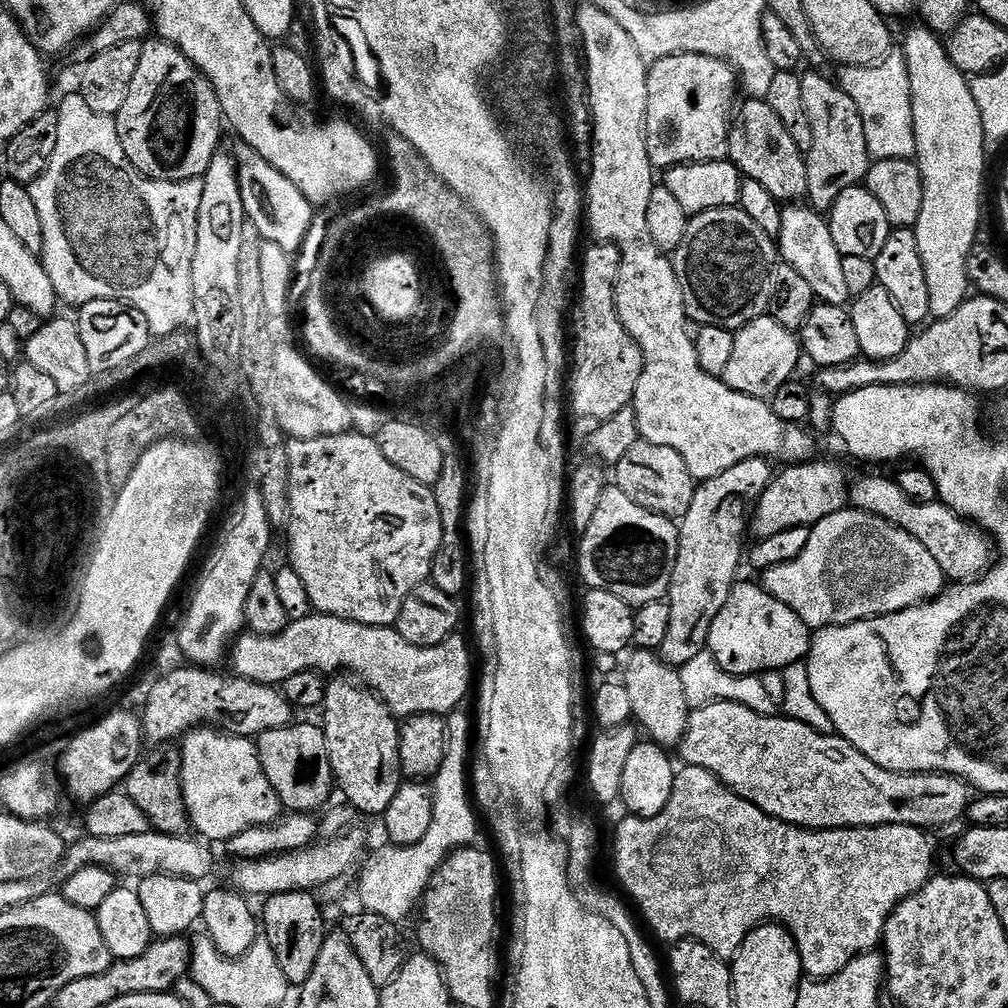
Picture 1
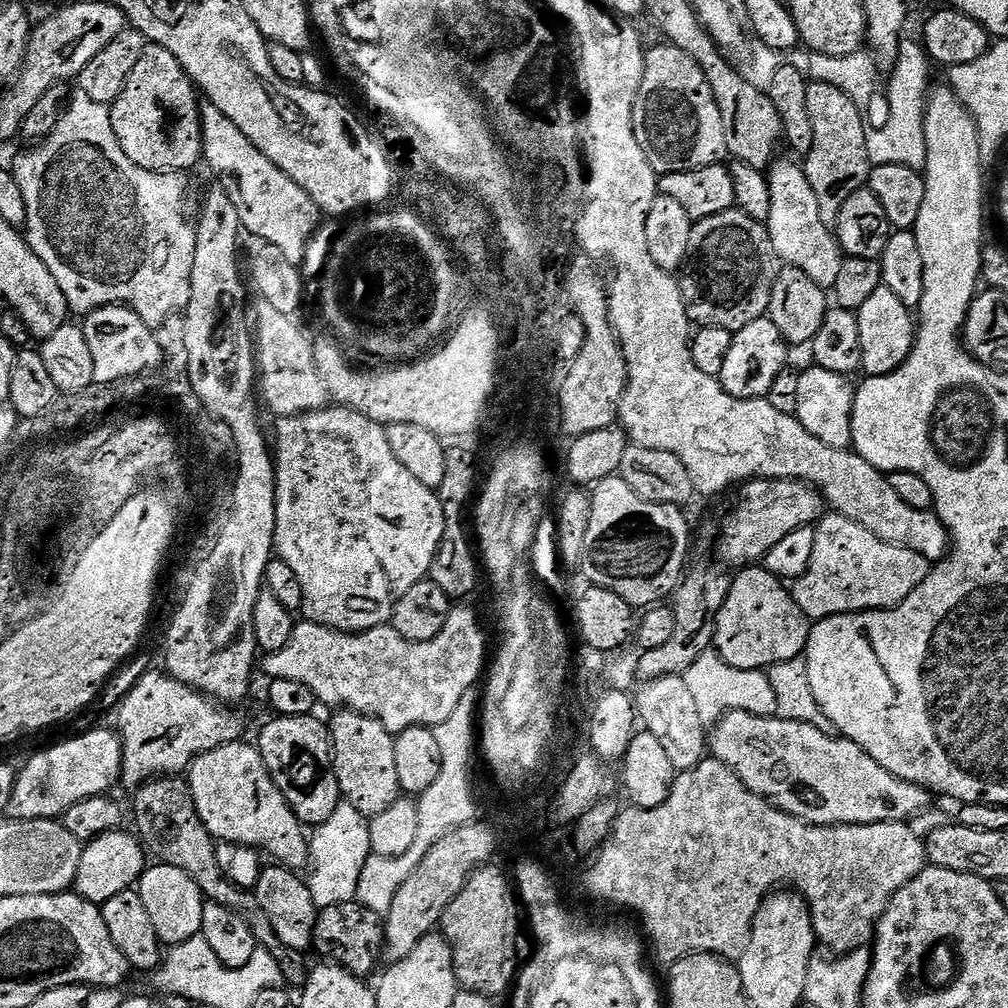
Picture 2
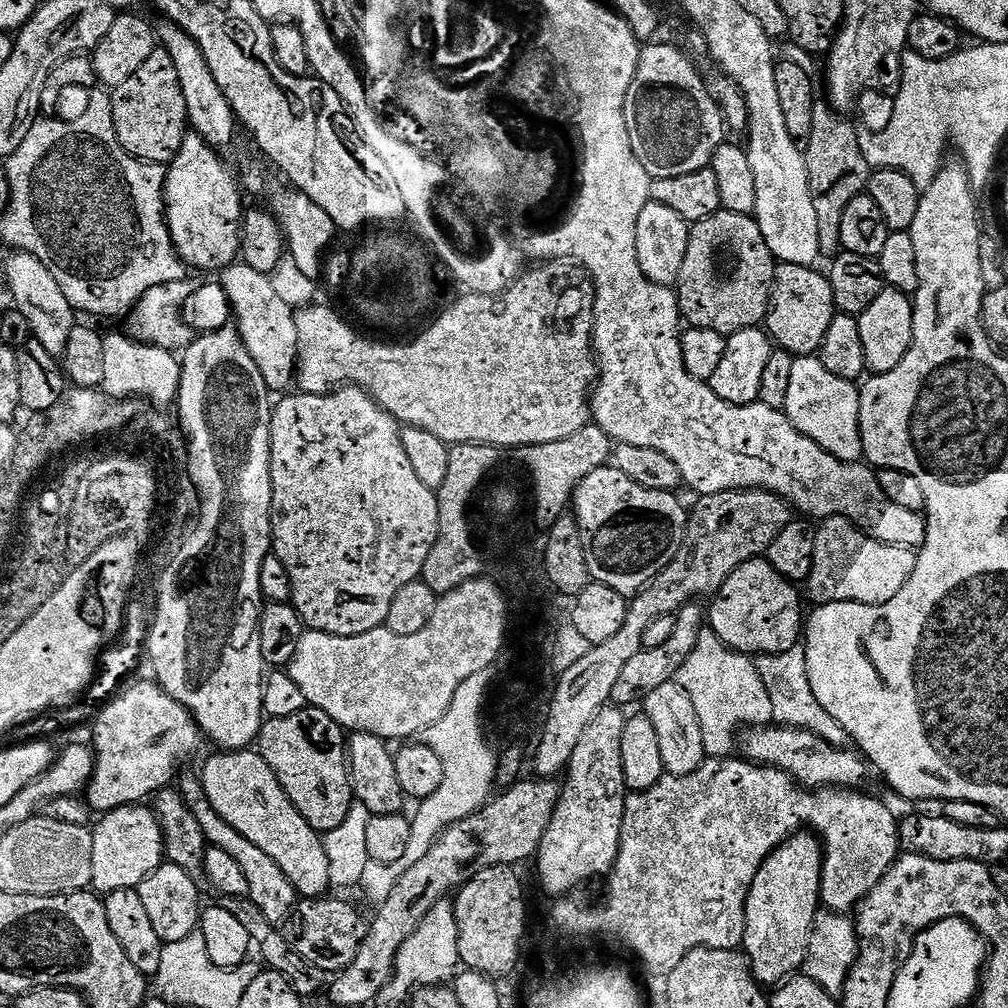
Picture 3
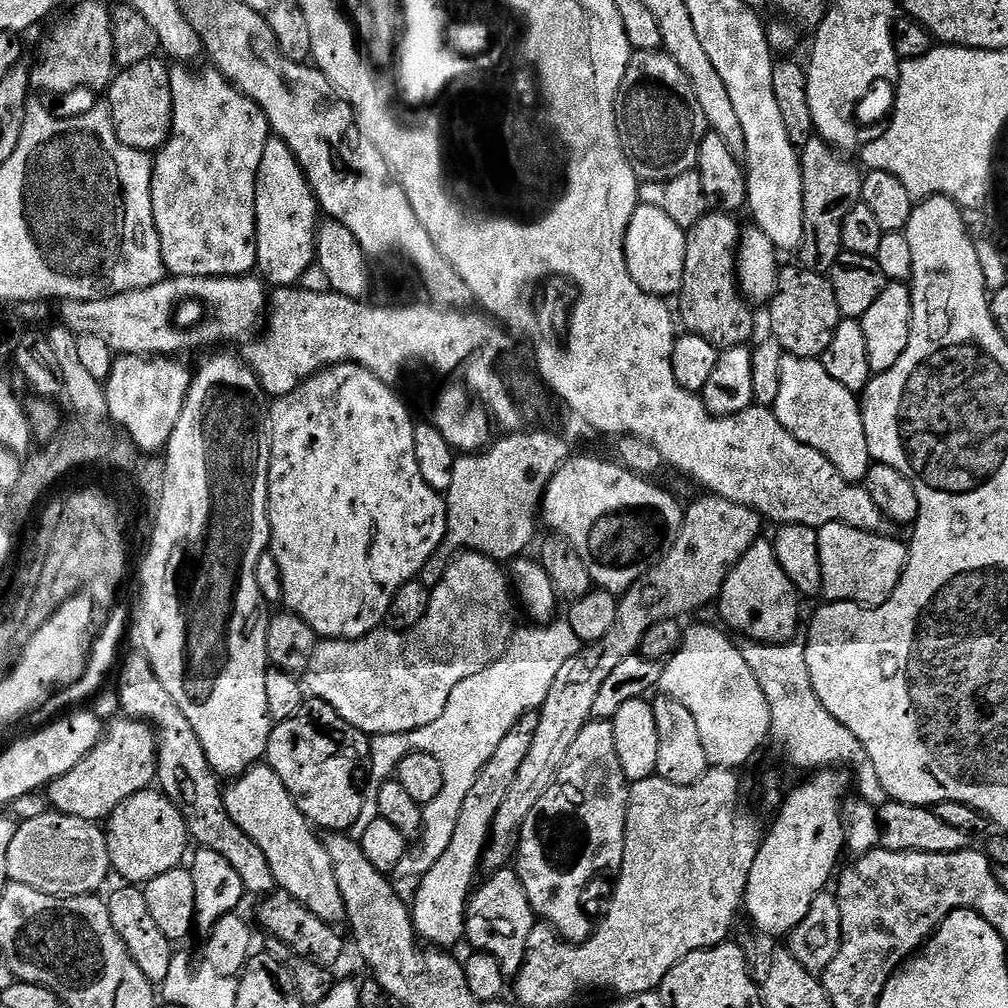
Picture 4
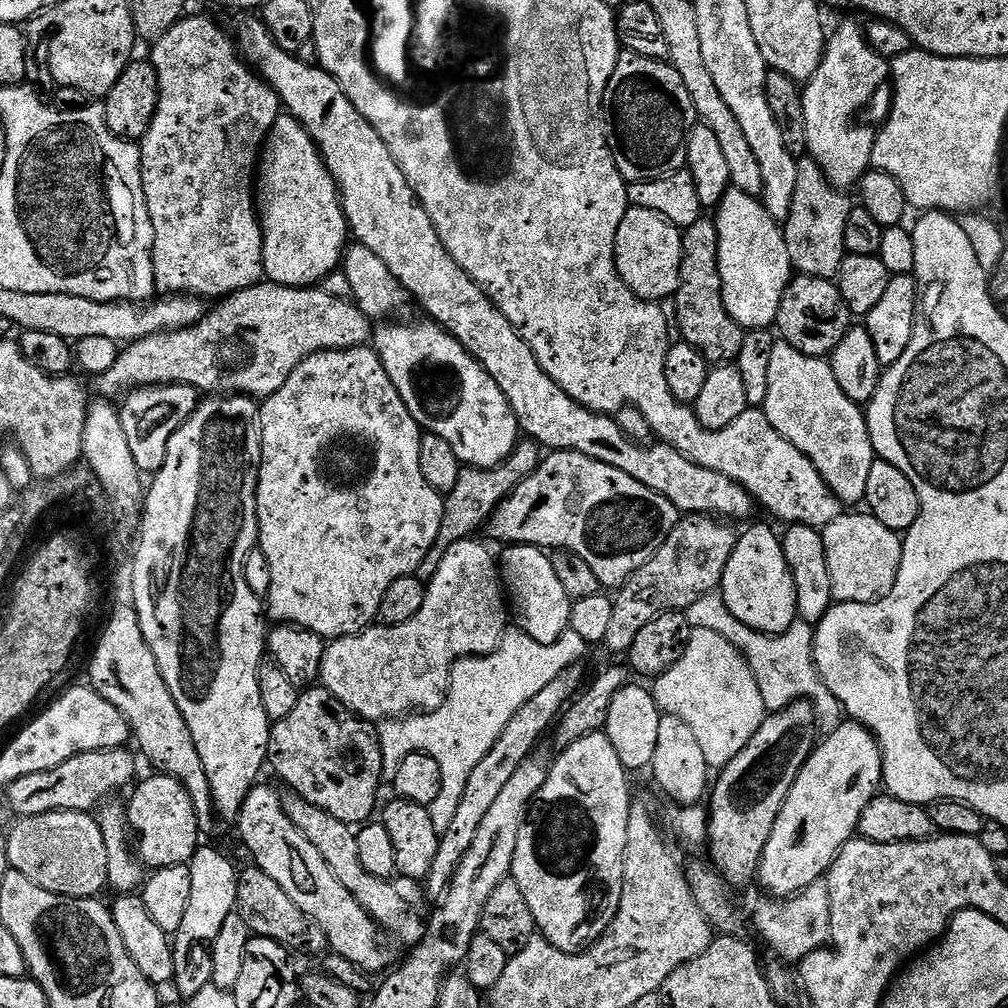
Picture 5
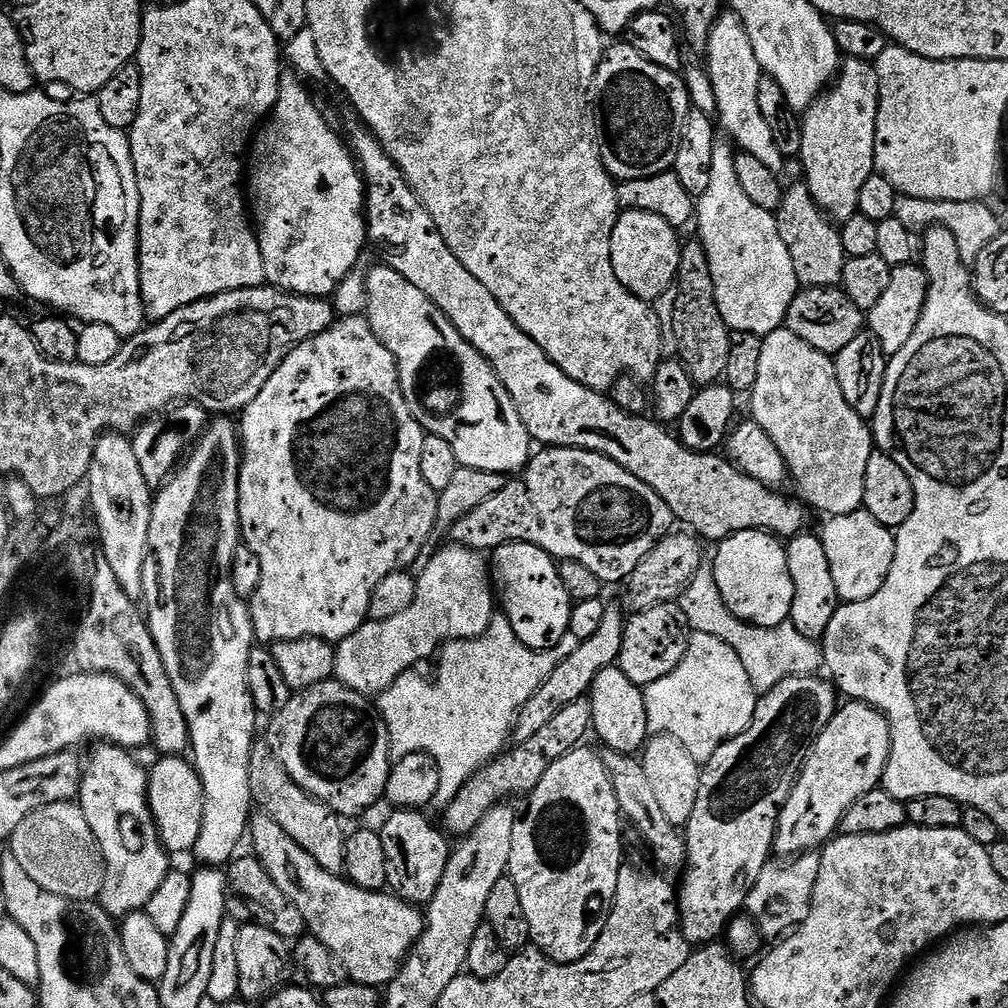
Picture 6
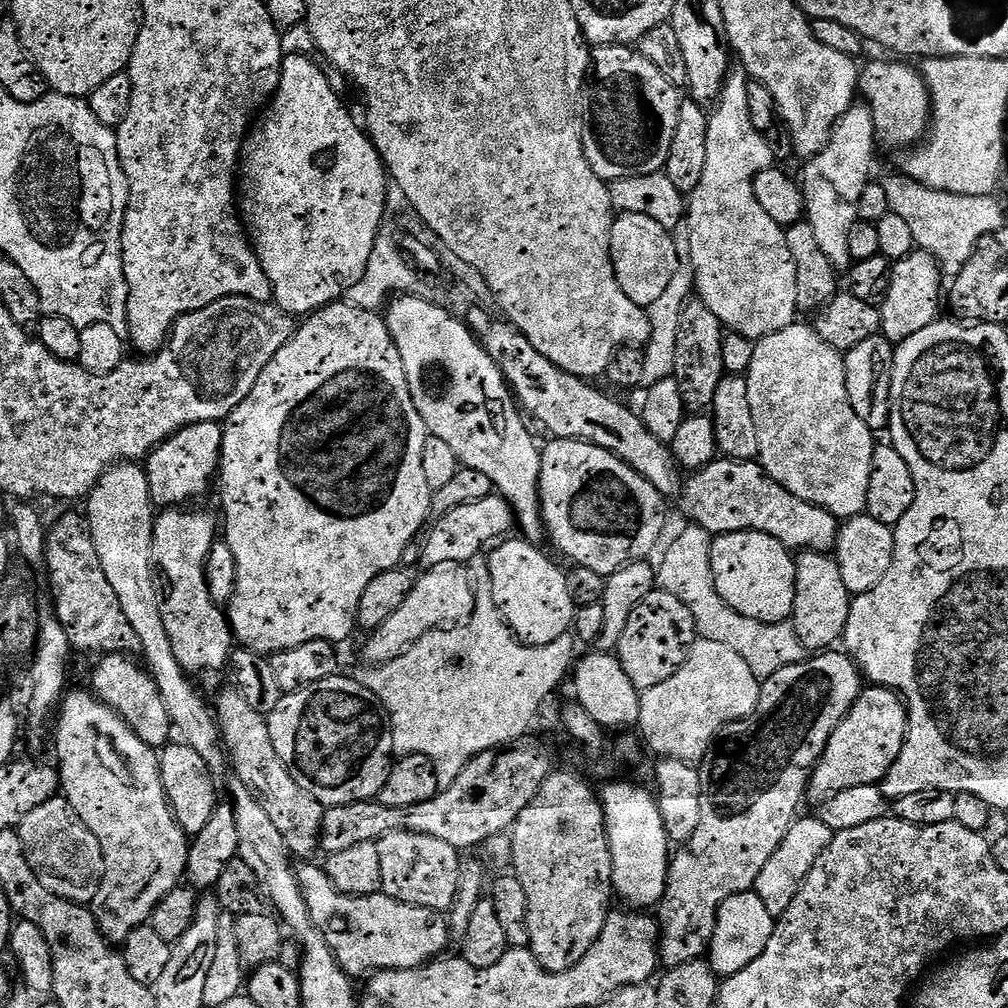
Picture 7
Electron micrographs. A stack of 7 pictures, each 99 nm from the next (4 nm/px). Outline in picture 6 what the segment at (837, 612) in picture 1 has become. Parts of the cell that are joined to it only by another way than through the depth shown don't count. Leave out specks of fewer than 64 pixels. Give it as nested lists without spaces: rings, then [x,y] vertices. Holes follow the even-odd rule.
[[[863,510],[831,517],[827,523],[822,539],[826,558],[830,561],[830,574],[834,577],[834,586],[838,586],[841,601],[853,604],[874,598],[874,594],[882,590],[890,566],[894,566],[896,538],[893,529],[882,526],[878,518]]]

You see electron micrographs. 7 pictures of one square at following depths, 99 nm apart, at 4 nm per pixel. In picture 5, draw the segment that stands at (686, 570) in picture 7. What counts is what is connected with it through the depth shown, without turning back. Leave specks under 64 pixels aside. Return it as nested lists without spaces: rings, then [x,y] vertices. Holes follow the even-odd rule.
[[[719,590],[706,594],[694,602],[694,606],[684,609],[684,616],[692,629],[714,630],[714,634],[726,638],[730,646],[734,646],[744,655],[744,660],[754,674],[754,682],[758,682],[758,690],[762,690],[762,702],[769,713],[780,712],[795,700],[810,700],[816,705],[817,723],[825,732],[833,732],[844,722],[846,713],[839,702],[830,694],[830,690],[822,682],[820,671],[816,669],[816,659],[812,653],[814,639],[813,625],[797,618],[781,636],[771,636],[758,630],[750,630],[730,610]]]

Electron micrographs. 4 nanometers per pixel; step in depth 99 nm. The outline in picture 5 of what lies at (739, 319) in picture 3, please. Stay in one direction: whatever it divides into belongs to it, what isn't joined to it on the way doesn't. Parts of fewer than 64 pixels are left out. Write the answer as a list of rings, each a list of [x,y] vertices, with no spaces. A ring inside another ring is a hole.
[[[701,218],[694,226],[683,229],[681,258],[681,280],[674,297],[677,314],[674,324],[680,327],[679,339],[683,343],[694,346],[702,358],[706,358],[709,366],[731,364],[738,358],[738,350],[742,350],[745,329],[741,328],[726,310],[726,302],[722,298],[722,278],[718,274],[718,230],[715,219]]]

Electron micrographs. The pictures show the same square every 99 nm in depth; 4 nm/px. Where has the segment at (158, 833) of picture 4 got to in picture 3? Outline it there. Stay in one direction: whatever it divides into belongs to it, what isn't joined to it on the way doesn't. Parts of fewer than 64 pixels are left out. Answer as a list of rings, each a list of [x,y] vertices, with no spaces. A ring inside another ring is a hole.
[[[129,806],[103,813],[95,821],[91,834],[94,842],[91,887],[97,893],[107,894],[127,888],[139,889],[140,883],[165,863],[164,834],[159,818],[151,807]]]

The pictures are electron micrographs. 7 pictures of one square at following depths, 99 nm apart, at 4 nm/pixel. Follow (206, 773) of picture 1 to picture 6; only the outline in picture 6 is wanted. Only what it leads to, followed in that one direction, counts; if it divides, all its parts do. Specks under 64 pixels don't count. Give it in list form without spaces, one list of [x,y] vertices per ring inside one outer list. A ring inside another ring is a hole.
[[[263,814],[253,815],[250,821],[250,840],[251,836],[251,851],[256,859],[264,863],[264,868],[270,878],[274,878],[278,890],[282,890],[282,894],[286,894],[286,898],[290,898],[290,902],[294,902],[294,906],[302,910],[307,931],[328,947],[337,956],[338,962],[346,966],[351,983],[379,989],[399,974],[400,965],[424,932],[426,916],[417,905],[409,904],[407,900],[401,900],[399,896],[384,890],[367,892],[365,888],[358,888],[347,879],[330,874],[325,868],[318,866],[314,858],[310,858],[310,854],[306,854],[306,850],[298,846],[298,842],[291,840],[286,830],[282,830],[282,826],[274,822],[274,818]]]

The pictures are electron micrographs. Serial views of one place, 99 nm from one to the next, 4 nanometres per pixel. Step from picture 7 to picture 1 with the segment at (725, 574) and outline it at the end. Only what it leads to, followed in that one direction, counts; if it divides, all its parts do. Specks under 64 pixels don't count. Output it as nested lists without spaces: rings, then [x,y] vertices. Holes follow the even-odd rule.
[[[737,582],[732,588],[726,606],[722,606],[714,626],[710,626],[707,651],[726,670],[735,676],[760,676],[765,672],[778,672],[801,663],[812,646],[813,633],[778,598],[774,598],[759,583]]]

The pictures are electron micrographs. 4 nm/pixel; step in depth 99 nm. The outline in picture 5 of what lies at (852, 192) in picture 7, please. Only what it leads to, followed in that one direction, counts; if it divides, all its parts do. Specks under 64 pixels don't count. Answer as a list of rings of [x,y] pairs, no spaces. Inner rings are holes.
[[[848,20],[827,37],[824,57],[812,79],[803,85],[806,110],[807,155],[826,174],[830,183],[841,190],[852,190],[872,168],[876,141],[873,129],[856,124],[856,115],[876,96],[876,91],[890,80],[889,61],[883,60],[868,45],[864,28]]]

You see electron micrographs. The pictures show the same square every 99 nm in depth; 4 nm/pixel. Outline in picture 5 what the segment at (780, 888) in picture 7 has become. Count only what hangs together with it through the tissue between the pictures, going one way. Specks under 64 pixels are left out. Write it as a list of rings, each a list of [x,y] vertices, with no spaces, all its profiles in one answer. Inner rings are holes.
[[[827,879],[806,886],[797,896],[764,898],[756,908],[756,932],[784,960],[799,962],[829,943],[830,890]]]

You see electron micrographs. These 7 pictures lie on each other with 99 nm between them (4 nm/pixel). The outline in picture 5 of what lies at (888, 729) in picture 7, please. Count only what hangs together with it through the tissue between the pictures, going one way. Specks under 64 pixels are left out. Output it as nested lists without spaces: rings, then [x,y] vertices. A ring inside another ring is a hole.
[[[843,722],[833,732],[827,733],[808,755],[798,778],[794,778],[794,786],[790,786],[790,794],[786,794],[786,802],[774,822],[774,830],[770,830],[770,842],[766,842],[758,873],[758,884],[768,891],[765,893],[772,898],[797,896],[806,890],[806,886],[825,879],[828,867],[842,846],[857,835],[862,810],[866,810],[881,791],[883,779],[882,754],[876,735],[870,729],[855,722]]]

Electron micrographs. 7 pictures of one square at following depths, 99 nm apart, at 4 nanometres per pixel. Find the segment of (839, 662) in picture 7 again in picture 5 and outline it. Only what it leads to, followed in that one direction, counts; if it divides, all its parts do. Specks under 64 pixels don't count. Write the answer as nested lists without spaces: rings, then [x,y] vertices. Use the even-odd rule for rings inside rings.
[[[795,700],[782,711],[765,715],[762,726],[758,726],[758,734],[746,742],[746,750],[719,769],[717,776],[720,777],[717,780],[715,777],[706,804],[706,844],[712,847],[711,863],[728,881],[729,889],[744,888],[757,879],[760,859],[766,842],[770,842],[770,830],[774,830],[786,794],[790,794],[790,786],[794,786],[794,778],[798,778],[808,755],[818,743],[816,732],[816,705],[810,700]]]

